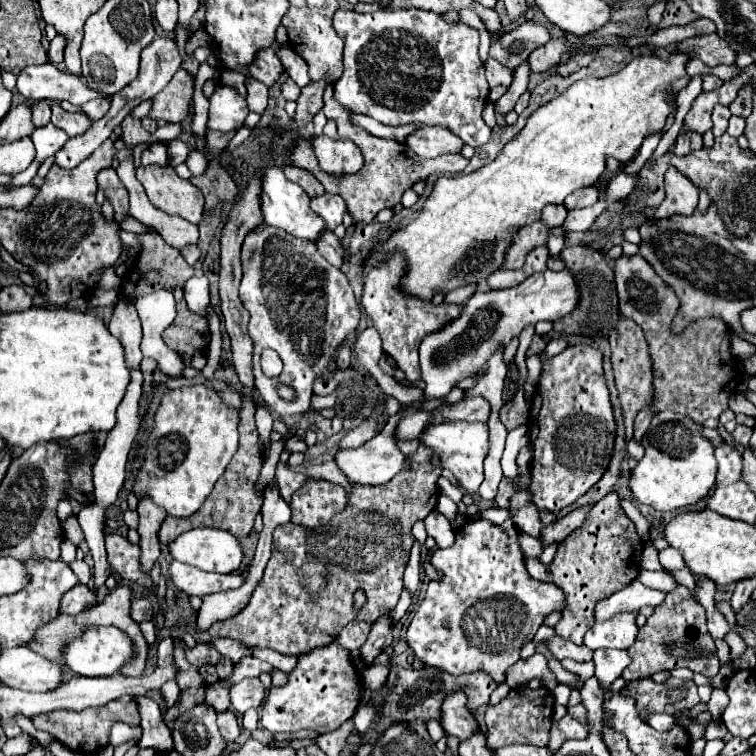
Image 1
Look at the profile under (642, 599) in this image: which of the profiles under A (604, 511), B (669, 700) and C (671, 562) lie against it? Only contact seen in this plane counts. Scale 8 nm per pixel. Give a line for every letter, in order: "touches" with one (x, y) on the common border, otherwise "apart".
A: touches (611, 595)
B: apart
C: apart

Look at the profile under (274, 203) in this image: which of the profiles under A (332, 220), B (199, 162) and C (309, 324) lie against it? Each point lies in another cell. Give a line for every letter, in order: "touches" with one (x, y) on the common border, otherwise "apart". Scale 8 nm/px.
A: touches (317, 214)
B: apart
C: touches (289, 233)

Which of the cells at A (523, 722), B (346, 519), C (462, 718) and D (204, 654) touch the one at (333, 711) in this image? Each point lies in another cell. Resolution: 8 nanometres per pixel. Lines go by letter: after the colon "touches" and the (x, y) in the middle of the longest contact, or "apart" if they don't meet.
A: apart
B: touches (316, 648)
C: apart
D: apart

